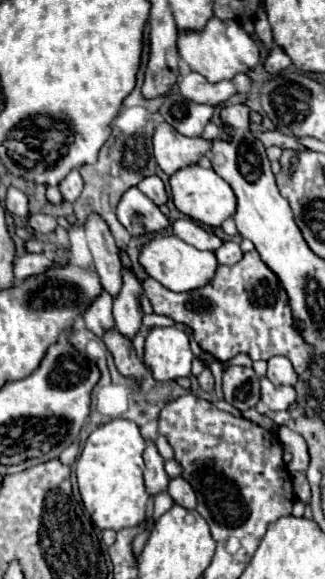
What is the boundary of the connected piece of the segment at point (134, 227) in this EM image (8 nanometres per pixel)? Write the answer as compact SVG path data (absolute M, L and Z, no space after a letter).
M130 188L116 208L120 224L132 236L150 236L168 228L168 218L158 210L158 206L144 196L138 188Z

